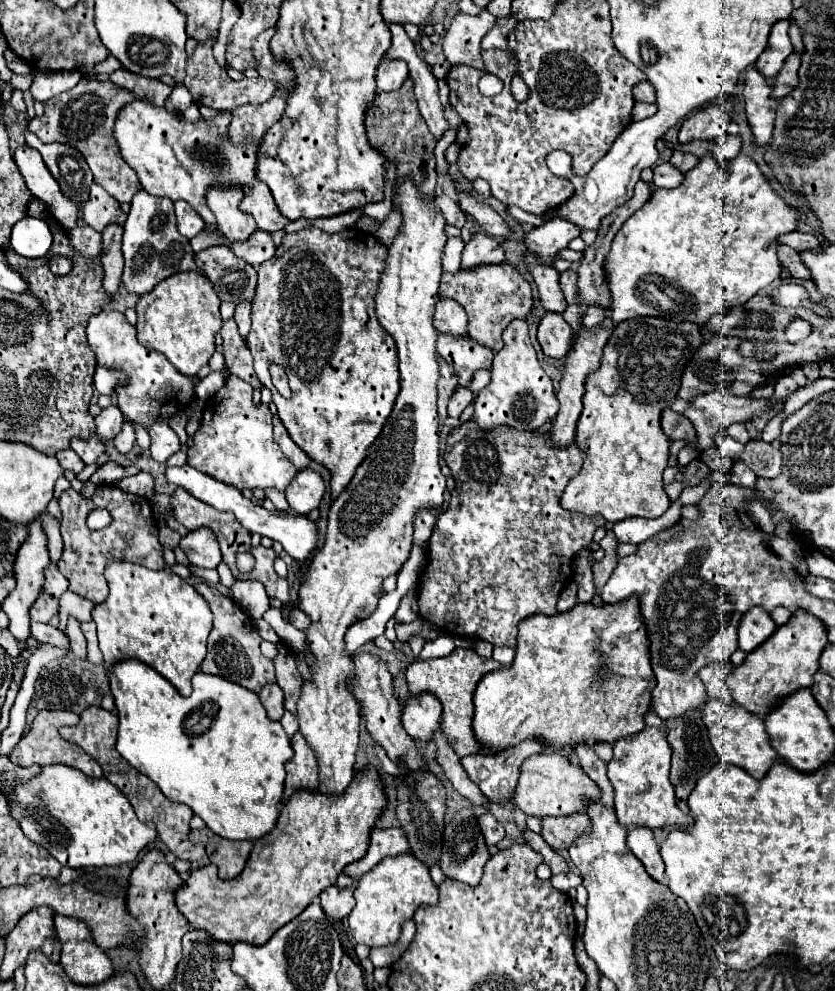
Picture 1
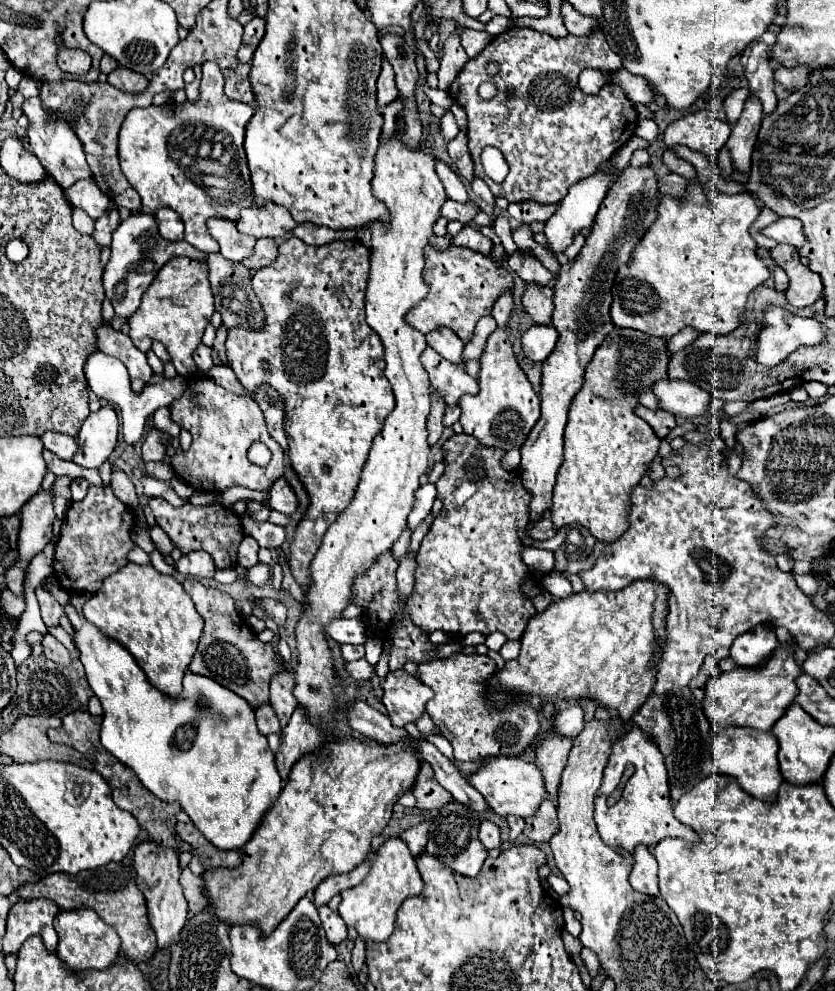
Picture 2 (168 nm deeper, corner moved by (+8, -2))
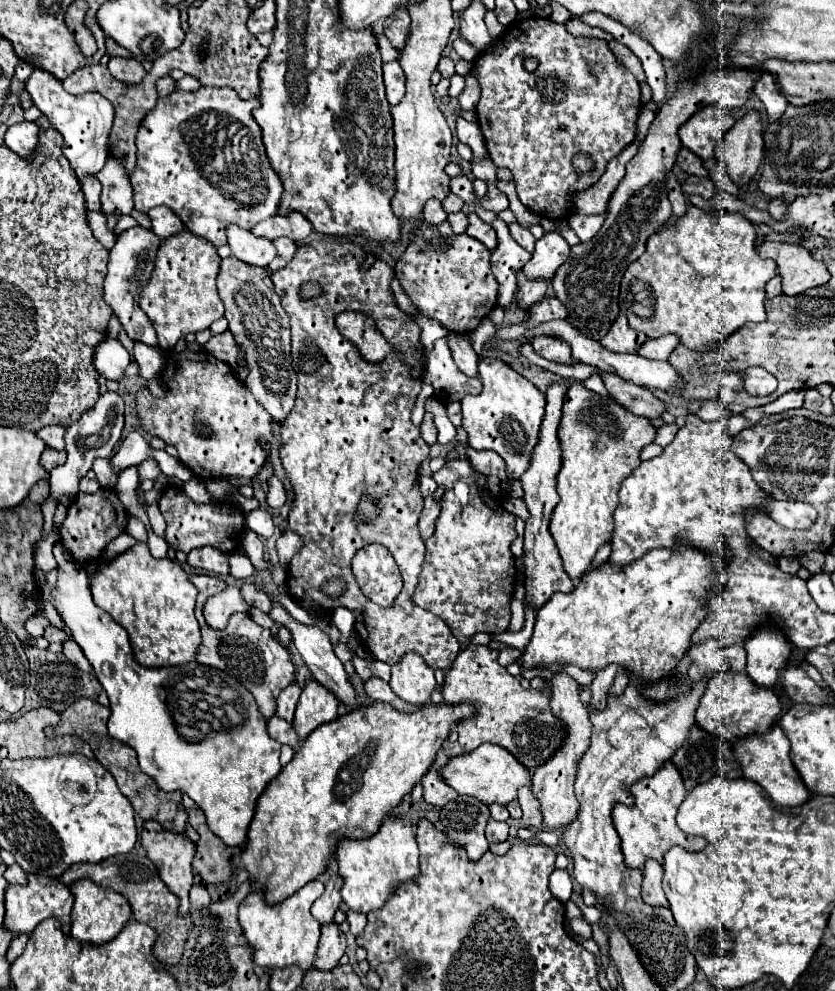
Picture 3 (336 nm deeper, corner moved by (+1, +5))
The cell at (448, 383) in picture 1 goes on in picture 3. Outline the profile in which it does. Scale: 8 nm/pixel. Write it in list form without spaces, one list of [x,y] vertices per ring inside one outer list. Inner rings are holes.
[[[426,413],[426,415],[424,415],[424,421],[422,421],[422,425],[420,425],[420,437],[422,437],[428,445],[434,445],[434,443],[436,443],[436,435],[438,435],[438,431],[436,431],[436,427],[434,427],[434,423],[432,423],[432,417]]]

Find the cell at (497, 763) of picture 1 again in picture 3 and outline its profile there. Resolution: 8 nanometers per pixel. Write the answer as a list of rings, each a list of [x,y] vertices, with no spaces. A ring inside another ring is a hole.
[[[610,665],[606,669],[600,669],[596,673],[596,679],[592,681],[590,689],[592,689],[592,701],[590,705],[598,707],[598,709],[604,709],[606,707],[606,699],[608,699],[608,691],[614,683],[614,677],[618,673],[618,665]]]

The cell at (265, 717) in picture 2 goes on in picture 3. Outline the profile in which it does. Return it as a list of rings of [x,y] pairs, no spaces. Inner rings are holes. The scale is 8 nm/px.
[[[274,715],[268,721],[268,733],[272,739],[276,739],[278,743],[290,745],[292,749],[298,749],[300,741],[298,741],[298,733],[292,729],[292,725],[288,721],[282,721],[278,715]]]

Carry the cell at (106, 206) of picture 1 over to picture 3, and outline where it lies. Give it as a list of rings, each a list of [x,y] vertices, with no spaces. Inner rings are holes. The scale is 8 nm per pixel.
[[[90,175],[90,177],[80,179],[80,183],[82,183],[82,191],[84,191],[84,197],[86,197],[88,211],[100,211],[100,191],[102,191],[102,185],[98,183],[98,179],[94,175]]]

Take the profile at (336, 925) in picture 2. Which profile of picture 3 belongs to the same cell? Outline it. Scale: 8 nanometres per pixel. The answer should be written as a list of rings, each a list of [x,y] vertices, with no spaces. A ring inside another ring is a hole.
[[[336,923],[326,925],[326,929],[322,929],[322,937],[318,943],[318,955],[314,959],[314,969],[318,971],[332,971],[340,957],[344,955],[346,949],[346,937],[344,933],[338,929]]]

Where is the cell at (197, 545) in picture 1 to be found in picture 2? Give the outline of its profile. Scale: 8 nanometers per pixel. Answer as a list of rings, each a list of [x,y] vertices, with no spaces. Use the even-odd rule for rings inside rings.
[[[195,550],[189,554],[183,554],[177,562],[175,562],[177,572],[181,574],[189,574],[189,576],[203,576],[203,578],[213,578],[215,574],[215,562],[211,560],[211,556],[203,550]]]

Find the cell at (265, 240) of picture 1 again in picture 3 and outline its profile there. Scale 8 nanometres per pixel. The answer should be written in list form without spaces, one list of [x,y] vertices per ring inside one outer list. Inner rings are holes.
[[[280,237],[278,241],[274,241],[274,247],[276,247],[276,259],[270,263],[270,271],[278,271],[278,269],[284,269],[290,261],[292,261],[292,257],[294,257],[294,253],[296,253],[296,243],[294,241],[290,241],[290,239],[284,239],[284,237]]]

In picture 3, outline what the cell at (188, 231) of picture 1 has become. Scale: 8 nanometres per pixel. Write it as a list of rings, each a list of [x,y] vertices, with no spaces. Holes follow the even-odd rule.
[[[154,207],[148,211],[148,217],[152,221],[152,229],[160,239],[166,239],[174,233],[180,233],[184,229],[180,217],[168,209],[168,207]]]

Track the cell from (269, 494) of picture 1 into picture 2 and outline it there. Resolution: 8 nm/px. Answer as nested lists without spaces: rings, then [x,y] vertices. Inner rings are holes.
[[[233,486],[233,488],[227,488],[225,492],[221,492],[221,504],[223,506],[231,506],[233,502],[240,500],[253,500],[261,502],[265,499],[265,493],[261,491],[251,490],[243,486]]]

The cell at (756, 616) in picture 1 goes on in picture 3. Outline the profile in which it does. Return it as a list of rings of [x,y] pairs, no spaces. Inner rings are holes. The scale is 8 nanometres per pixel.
[[[756,631],[746,641],[748,663],[746,675],[760,687],[774,689],[778,681],[778,669],[786,663],[790,643],[780,631]]]

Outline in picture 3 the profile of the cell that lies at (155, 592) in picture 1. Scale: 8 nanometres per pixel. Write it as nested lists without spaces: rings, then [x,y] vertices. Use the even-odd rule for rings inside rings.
[[[136,543],[134,547],[116,555],[108,565],[100,567],[90,581],[90,589],[94,603],[102,607],[106,613],[110,613],[112,619],[128,631],[134,659],[140,665],[168,667],[168,665],[186,665],[188,661],[194,659],[194,653],[200,645],[200,625],[194,617],[196,589],[190,583],[186,571],[180,567],[180,563],[170,559],[156,559],[150,555],[146,543]]]

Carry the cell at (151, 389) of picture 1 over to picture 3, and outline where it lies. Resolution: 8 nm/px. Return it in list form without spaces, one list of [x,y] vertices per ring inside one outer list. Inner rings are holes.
[[[144,461],[144,463],[138,467],[138,475],[140,475],[140,479],[152,479],[152,481],[156,481],[156,479],[160,477],[158,463],[156,463],[156,461]]]

